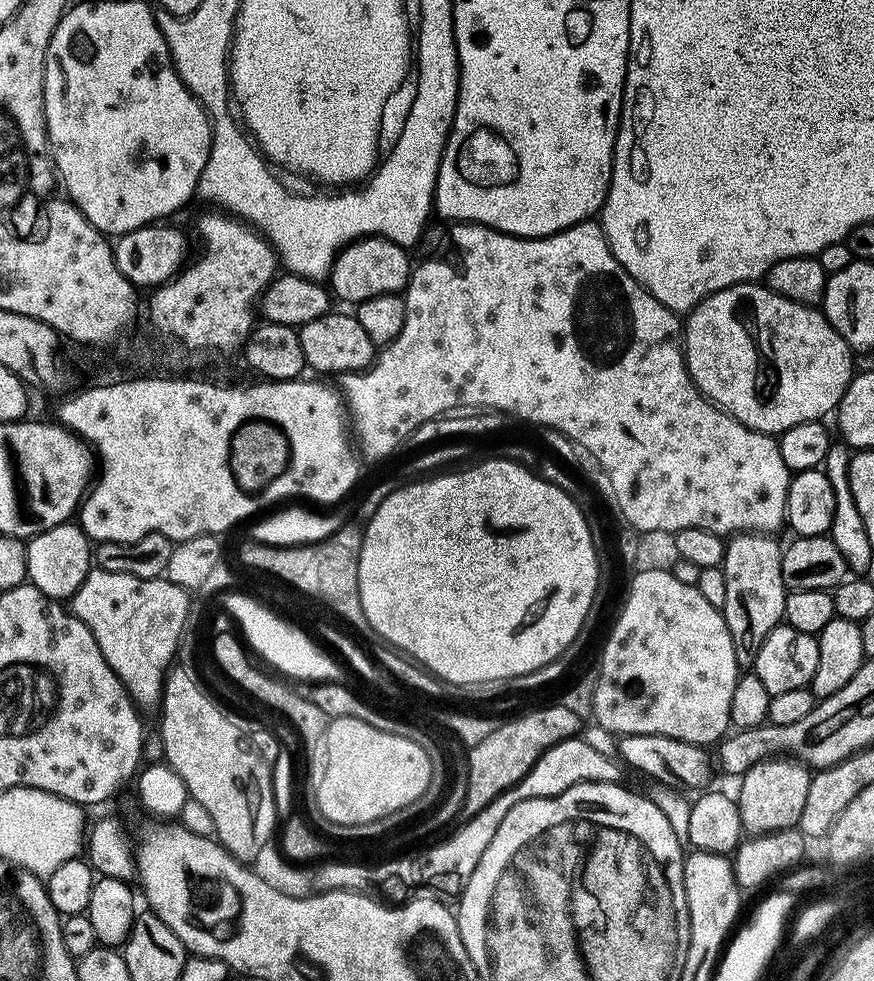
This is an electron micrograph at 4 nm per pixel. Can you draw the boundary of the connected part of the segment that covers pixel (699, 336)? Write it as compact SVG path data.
M760 282L750 284L739 284L733 288L722 290L710 298L706 298L687 317L684 324L684 355L688 361L688 372L692 375L692 381L698 386L698 390L703 394L705 400L712 401L718 408L723 408L729 416L734 417L738 422L742 422L750 430L761 432L773 438L783 437L783 432L792 432L795 428L811 426L823 421L823 416L828 416L837 411L854 379L852 372L852 359L854 353L852 347L830 326L830 322L825 318L823 311L807 308L798 302L790 302L778 294L774 294L767 286Z

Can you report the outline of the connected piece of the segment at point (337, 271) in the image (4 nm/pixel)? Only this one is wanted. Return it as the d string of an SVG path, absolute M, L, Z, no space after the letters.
M370 236L357 240L355 244L349 244L332 267L330 288L335 299L345 300L349 306L355 306L370 298L401 295L411 282L414 271L414 263L412 264L408 256L409 249L380 236Z

